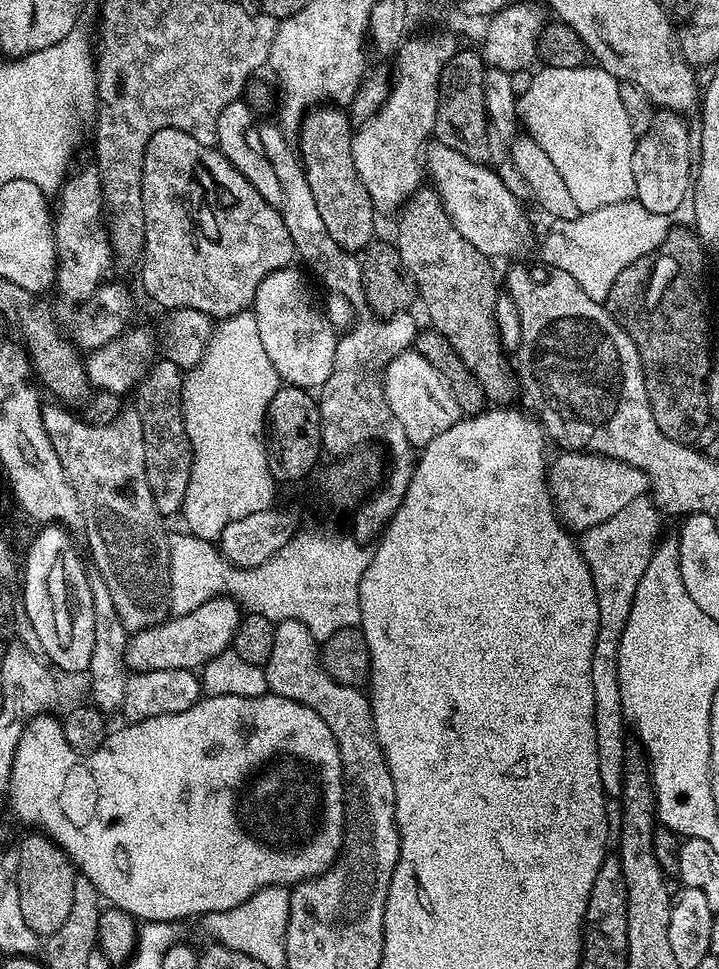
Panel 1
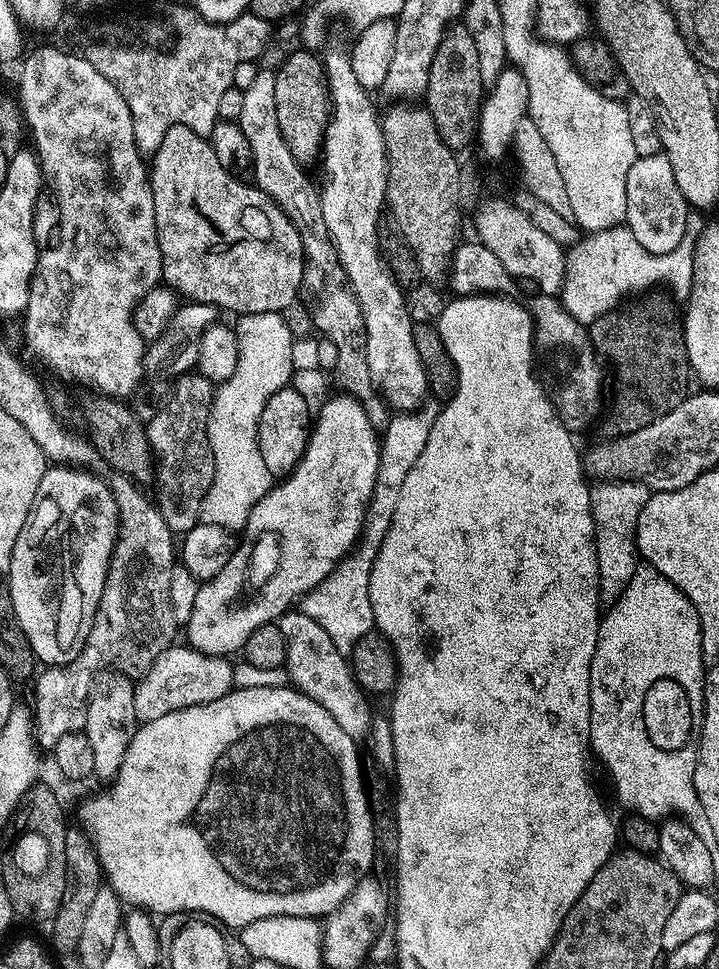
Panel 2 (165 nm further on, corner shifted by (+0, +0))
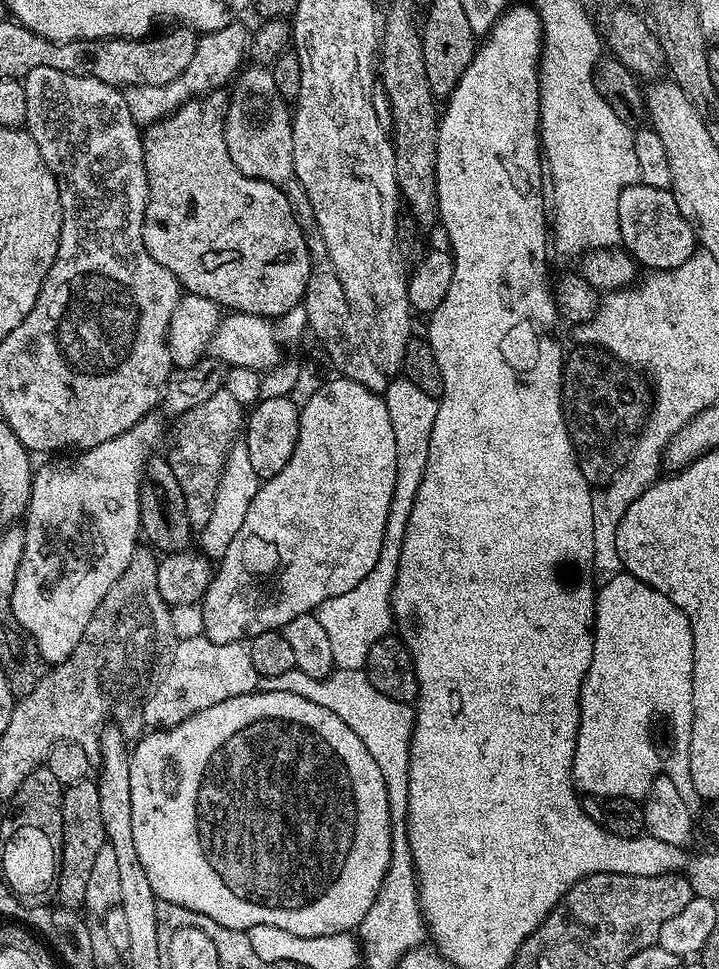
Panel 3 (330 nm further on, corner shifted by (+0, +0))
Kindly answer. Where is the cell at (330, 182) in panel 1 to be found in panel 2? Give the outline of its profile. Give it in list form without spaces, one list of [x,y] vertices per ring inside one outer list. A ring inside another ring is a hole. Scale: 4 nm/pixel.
[[[299,50],[292,52],[280,68],[275,69],[276,81],[274,82],[274,110],[278,114],[278,130],[282,132],[282,138],[294,154],[294,158],[302,166],[309,166],[321,159],[324,147],[324,132],[328,129],[330,119],[330,89],[326,83],[326,64],[323,59],[319,60],[317,53],[312,50]]]

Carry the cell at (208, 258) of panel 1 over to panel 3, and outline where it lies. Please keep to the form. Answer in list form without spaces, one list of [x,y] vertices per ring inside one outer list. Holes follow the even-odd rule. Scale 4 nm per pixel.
[[[193,98],[177,108],[171,116],[157,120],[155,124],[149,124],[143,129],[144,138],[144,165],[148,175],[148,201],[146,202],[146,214],[144,215],[144,225],[142,226],[142,238],[149,254],[170,274],[176,276],[181,289],[185,293],[193,292],[202,298],[210,298],[214,303],[220,305],[221,309],[232,312],[245,312],[255,316],[265,318],[279,318],[285,316],[291,308],[297,307],[303,301],[306,290],[307,279],[310,278],[311,258],[308,253],[308,238],[300,228],[300,223],[296,221],[296,216],[292,213],[290,202],[278,186],[274,186],[265,180],[250,178],[238,170],[236,160],[230,158],[230,150],[226,146],[224,137],[224,112],[222,104],[216,98]]]

